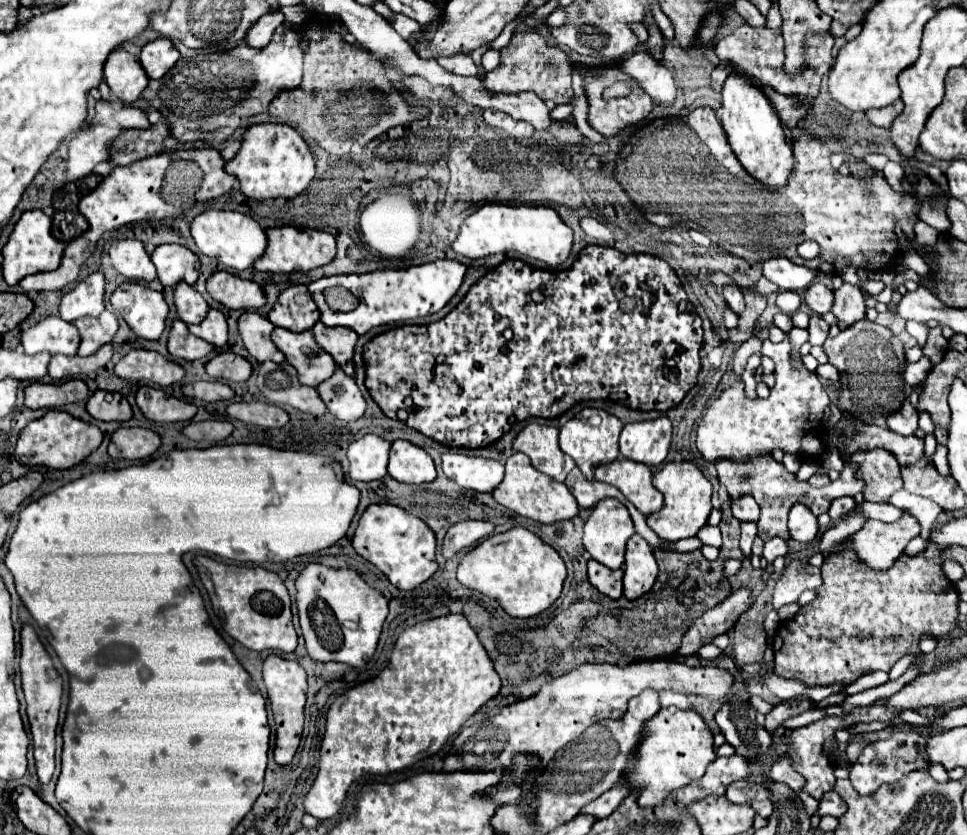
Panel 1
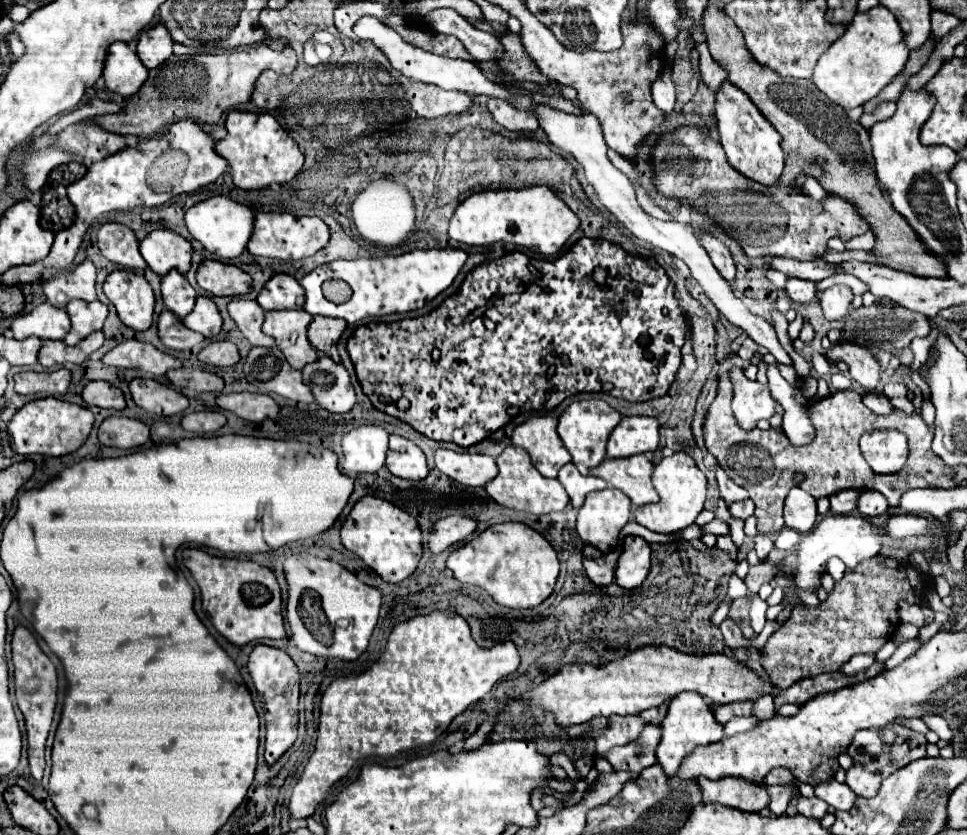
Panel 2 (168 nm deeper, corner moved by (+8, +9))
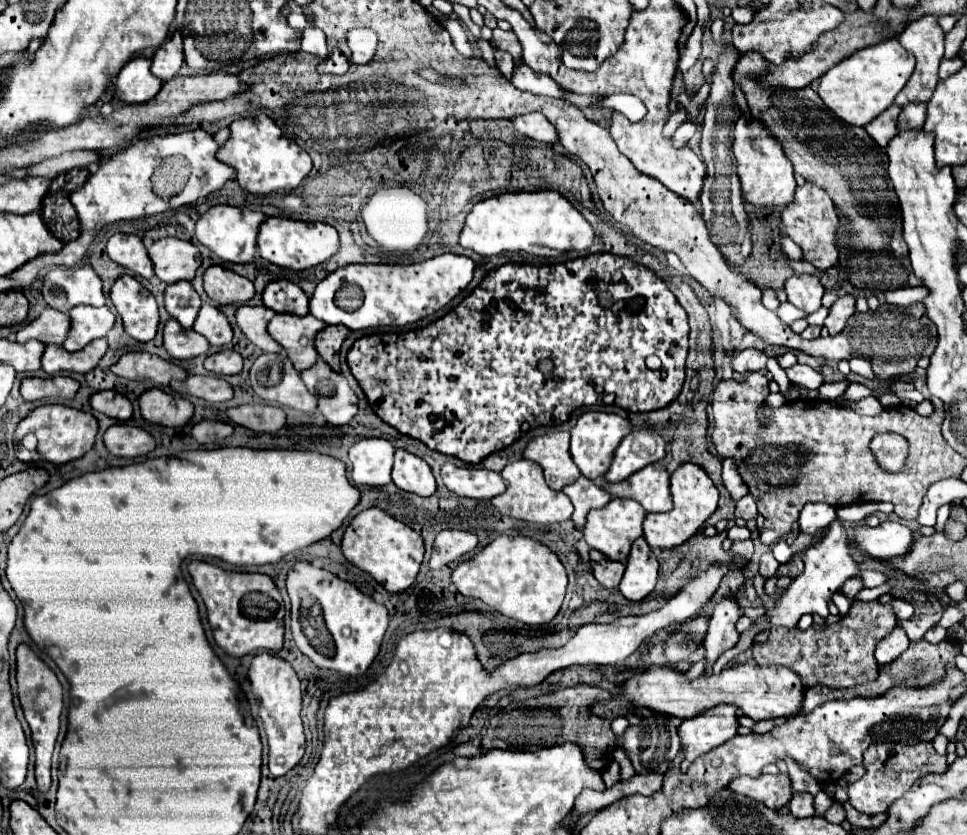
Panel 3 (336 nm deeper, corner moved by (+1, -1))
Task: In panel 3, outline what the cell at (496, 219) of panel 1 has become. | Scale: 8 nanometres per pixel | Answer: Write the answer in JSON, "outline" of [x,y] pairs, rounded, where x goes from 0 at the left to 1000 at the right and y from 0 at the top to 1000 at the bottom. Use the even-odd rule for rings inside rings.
{"outline":[[[537,229],[495,241],[483,257],[475,291],[477,296],[502,308],[520,301],[543,301],[549,305],[575,309],[584,301],[609,298],[613,293],[613,274],[578,229]]]}

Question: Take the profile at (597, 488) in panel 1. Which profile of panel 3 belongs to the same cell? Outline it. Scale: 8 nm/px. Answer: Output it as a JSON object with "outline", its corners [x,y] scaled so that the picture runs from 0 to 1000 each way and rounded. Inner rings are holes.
{"outline":[[[599,571],[595,578],[586,581],[582,586],[582,590],[590,598],[595,612],[590,617],[590,622],[595,624],[595,629],[603,631],[605,629],[605,619],[611,610],[619,610],[619,607],[626,607],[632,595],[626,590],[626,586],[617,583],[611,574],[607,571]]]}

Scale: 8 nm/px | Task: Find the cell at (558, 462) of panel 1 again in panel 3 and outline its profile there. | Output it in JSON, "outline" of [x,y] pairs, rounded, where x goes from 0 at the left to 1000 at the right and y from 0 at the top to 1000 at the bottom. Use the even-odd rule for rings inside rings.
{"outline":[[[572,516],[562,523],[553,523],[545,533],[541,547],[562,559],[564,576],[574,588],[580,588],[584,581],[595,578],[601,569],[588,543],[586,516]]]}

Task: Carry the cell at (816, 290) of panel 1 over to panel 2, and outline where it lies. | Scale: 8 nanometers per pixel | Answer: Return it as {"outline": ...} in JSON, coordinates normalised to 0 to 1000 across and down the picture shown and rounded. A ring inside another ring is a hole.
{"outline":[[[815,334],[813,337],[813,351],[823,363],[840,363],[844,358],[844,341],[840,337],[829,334]]]}

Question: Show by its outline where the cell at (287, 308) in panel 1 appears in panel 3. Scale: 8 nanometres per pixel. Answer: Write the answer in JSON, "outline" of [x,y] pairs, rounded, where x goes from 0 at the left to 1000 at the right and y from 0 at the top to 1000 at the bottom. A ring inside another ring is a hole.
{"outline":[[[299,334],[280,337],[272,349],[272,365],[282,370],[284,375],[303,375],[303,377],[317,377],[320,375],[320,358]]]}

